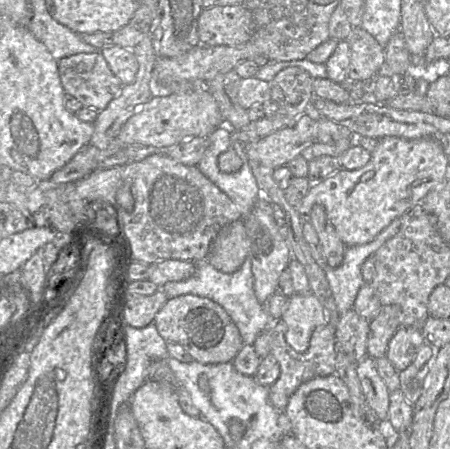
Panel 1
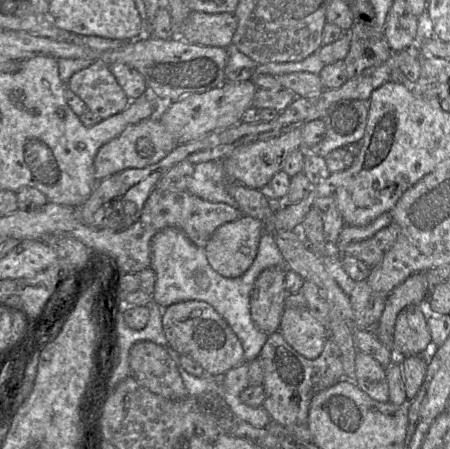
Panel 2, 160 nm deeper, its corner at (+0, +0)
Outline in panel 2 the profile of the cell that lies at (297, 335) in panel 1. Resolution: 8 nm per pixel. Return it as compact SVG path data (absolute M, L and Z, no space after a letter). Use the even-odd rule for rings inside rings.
M285 307L278 331L295 351L309 360L320 356L330 337L327 327L314 318L308 309Z

